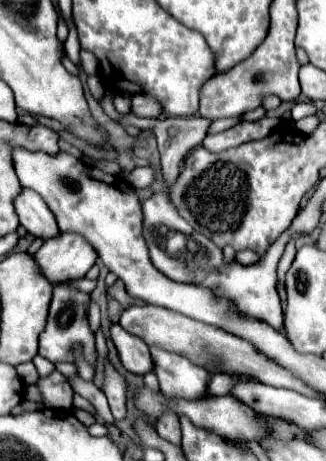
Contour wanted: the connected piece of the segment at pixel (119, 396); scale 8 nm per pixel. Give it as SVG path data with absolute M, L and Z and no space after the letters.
M106 361L106 379L104 379L104 389L102 389L108 397L112 415L116 415L118 419L124 419L126 415L126 383L124 377Z

